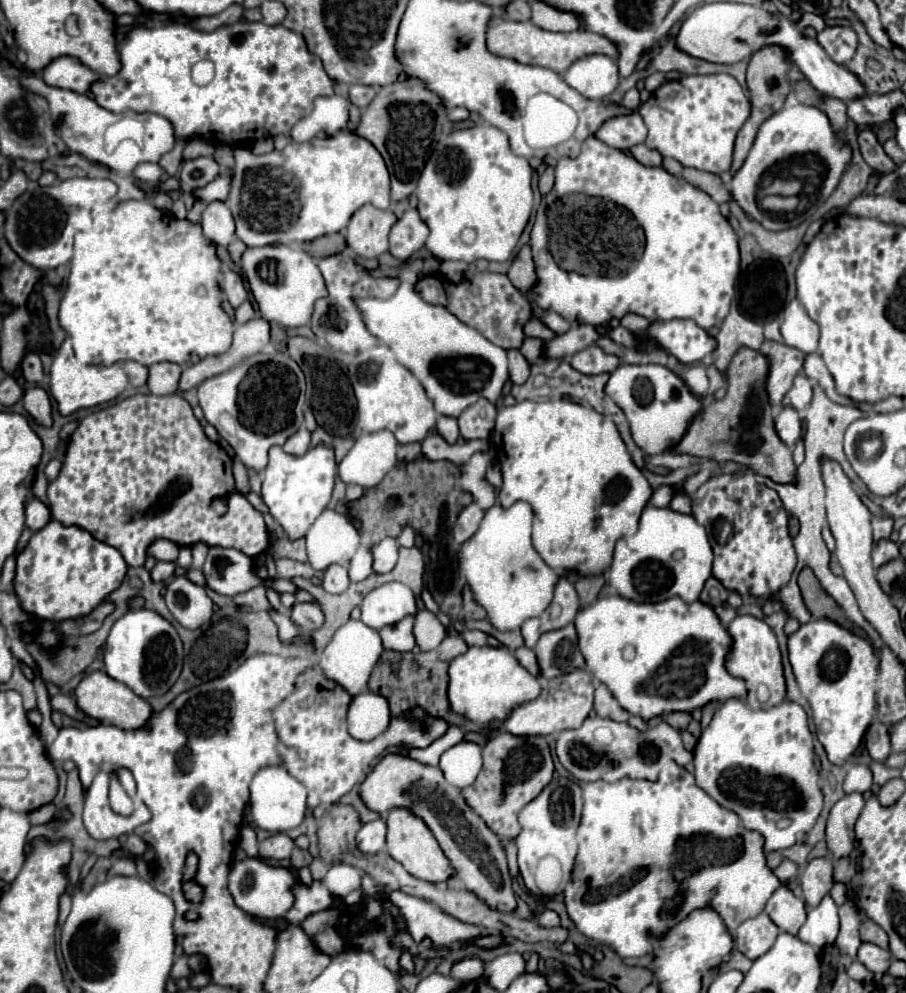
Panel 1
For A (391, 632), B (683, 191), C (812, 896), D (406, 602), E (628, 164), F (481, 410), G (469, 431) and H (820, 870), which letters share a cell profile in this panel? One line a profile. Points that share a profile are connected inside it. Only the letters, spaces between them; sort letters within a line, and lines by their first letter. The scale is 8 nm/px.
A
B E
C H
D
F G

